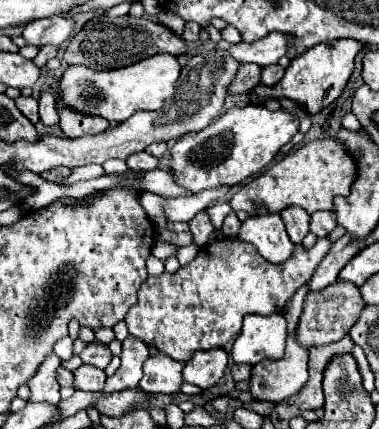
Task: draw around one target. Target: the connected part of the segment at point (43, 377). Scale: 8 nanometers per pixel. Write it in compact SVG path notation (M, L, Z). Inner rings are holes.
M49 353L43 361L43 365L39 367L39 373L35 373L31 377L31 381L27 383L31 389L31 397L29 401L41 401L41 403L49 403L49 405L57 405L59 403L59 383L55 381L55 369L61 365L61 359L55 353Z

